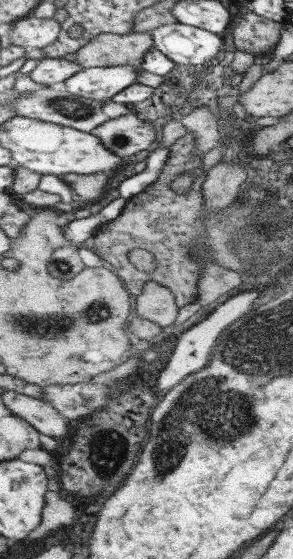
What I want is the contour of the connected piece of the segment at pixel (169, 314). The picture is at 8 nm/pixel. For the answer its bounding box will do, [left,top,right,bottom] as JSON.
[136,282,179,327]

